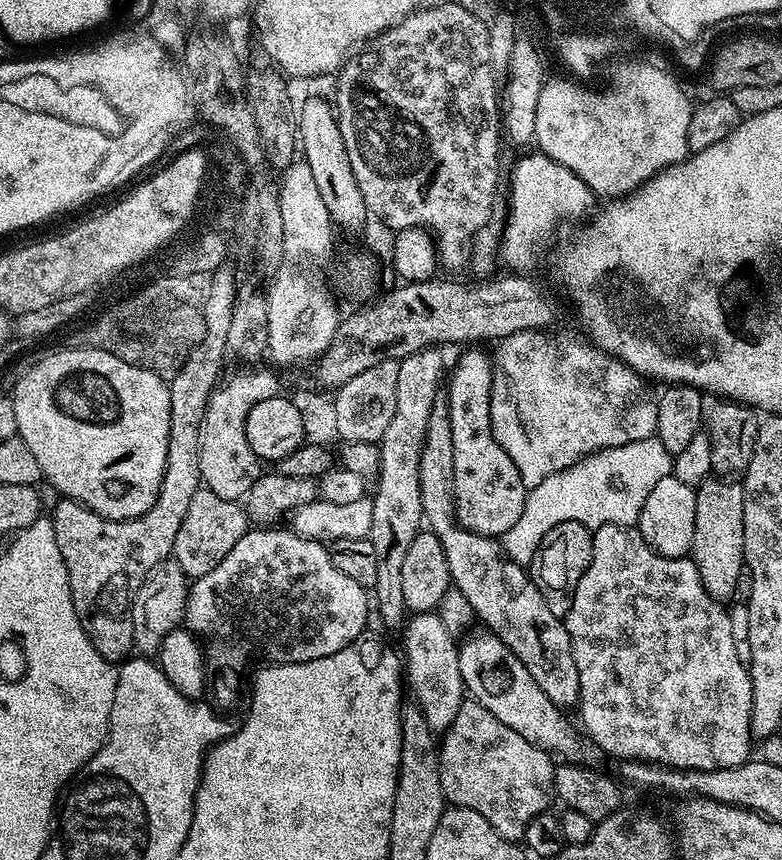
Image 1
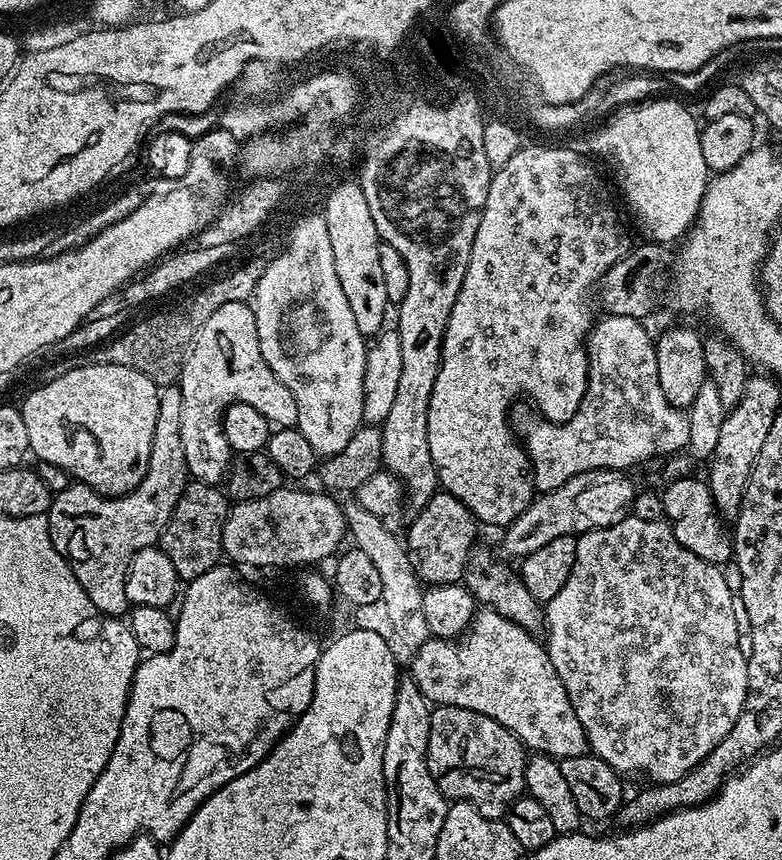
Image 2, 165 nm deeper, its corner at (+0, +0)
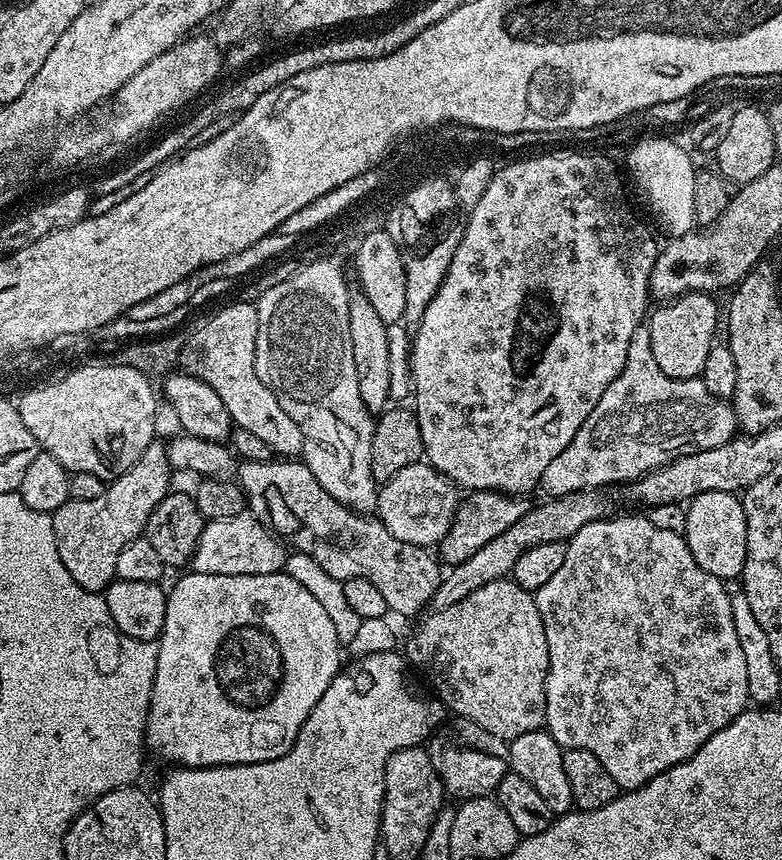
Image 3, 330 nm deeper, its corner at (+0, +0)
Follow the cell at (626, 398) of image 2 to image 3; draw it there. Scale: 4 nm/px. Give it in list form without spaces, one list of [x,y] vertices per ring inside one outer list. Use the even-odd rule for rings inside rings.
[[[641,326],[634,330],[634,338],[630,338],[630,350],[626,354],[622,374],[618,374],[618,378],[606,386],[606,394],[598,398],[598,406],[590,410],[590,418],[582,422],[578,434],[574,434],[574,442],[570,442],[570,446],[566,446],[566,450],[562,450],[562,454],[558,454],[558,458],[546,466],[546,474],[542,474],[539,487],[545,488],[547,495],[555,498],[570,492],[598,490],[604,486],[602,484],[612,484],[618,480],[631,482],[668,464],[677,456],[722,446],[727,440],[733,439],[737,432],[736,411],[731,403],[717,400],[710,390],[706,390],[703,380],[683,380],[662,374],[658,362],[654,362],[654,350],[650,350],[650,330],[647,326]]]

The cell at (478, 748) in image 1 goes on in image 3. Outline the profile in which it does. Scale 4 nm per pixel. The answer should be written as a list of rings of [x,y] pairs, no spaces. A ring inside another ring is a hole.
[[[459,718],[445,719],[432,733],[426,747],[434,770],[444,783],[445,793],[449,797],[457,796],[460,802],[495,793],[498,782],[502,782],[502,778],[510,771],[507,743],[490,734],[490,730],[482,730],[478,722]]]

